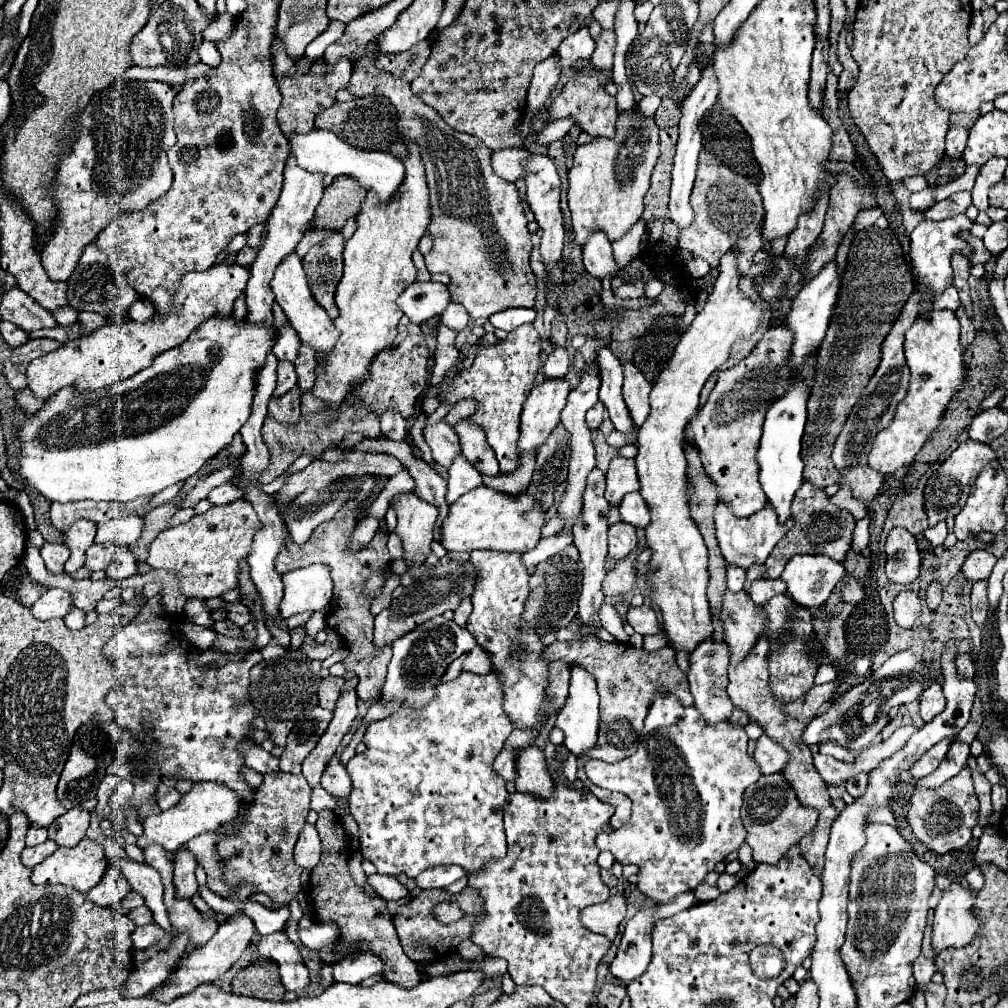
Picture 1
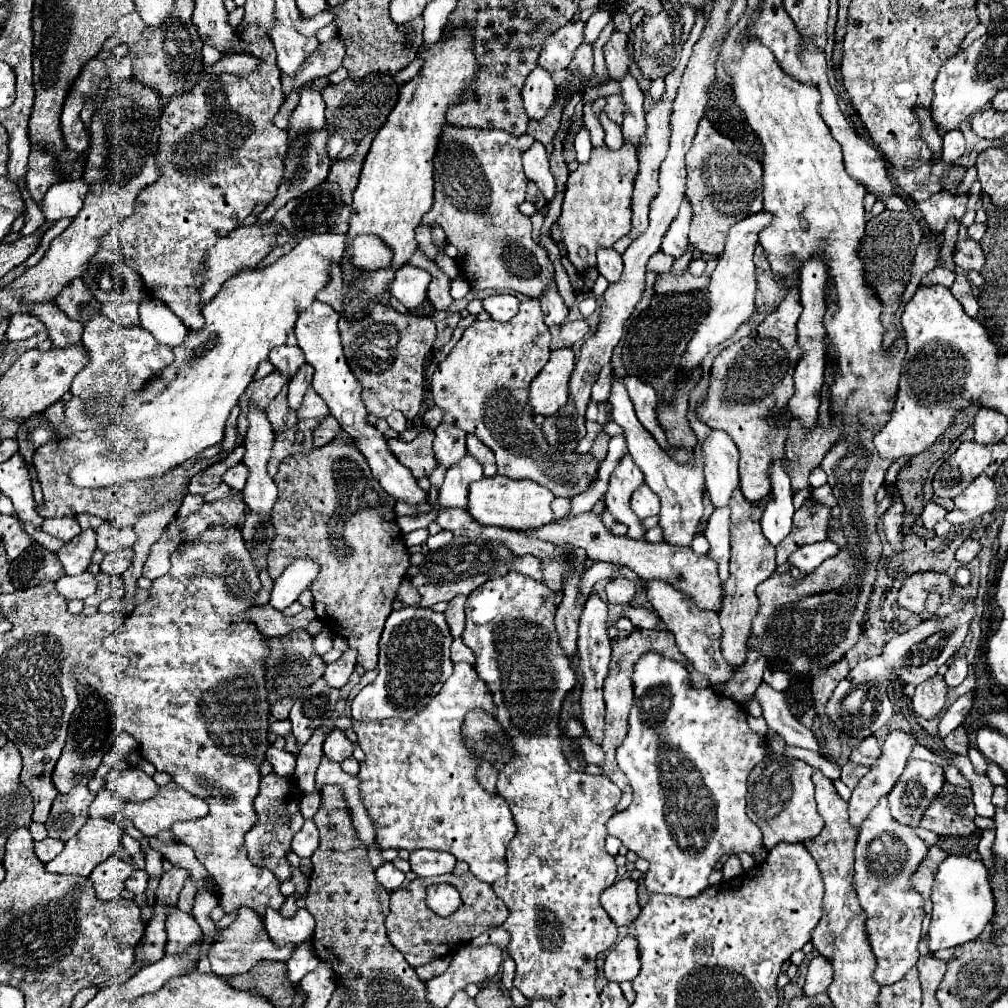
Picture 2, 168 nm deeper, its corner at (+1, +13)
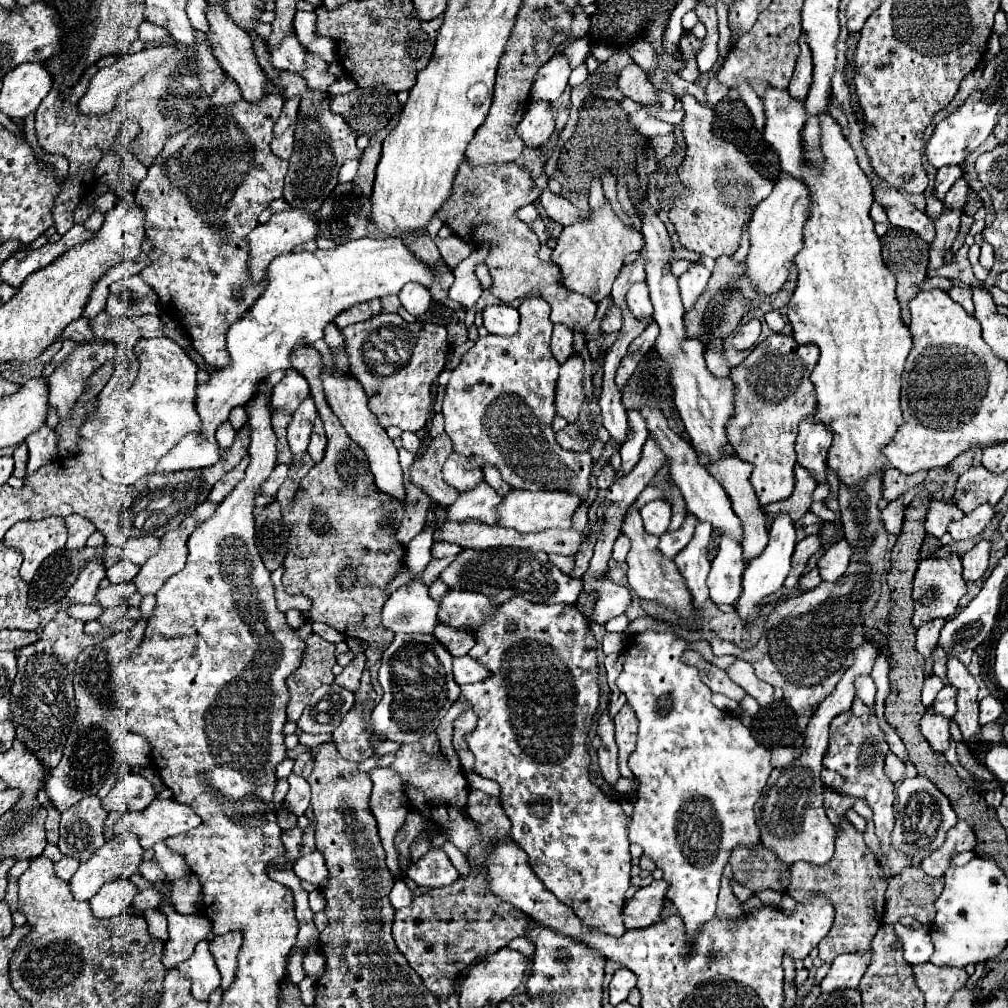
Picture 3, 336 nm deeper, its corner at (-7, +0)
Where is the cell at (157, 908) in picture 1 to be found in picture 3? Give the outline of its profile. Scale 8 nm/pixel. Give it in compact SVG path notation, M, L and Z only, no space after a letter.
M199 941L191 959L177 965L177 969L191 979L191 993L197 1001L207 1001L209 995L219 989L221 975L215 967L213 955L209 953L209 941Z

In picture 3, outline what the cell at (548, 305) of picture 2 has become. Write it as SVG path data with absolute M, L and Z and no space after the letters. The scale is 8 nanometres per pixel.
M555 325L553 337L551 337L551 353L559 363L565 363L573 353L573 333L569 333L569 327Z

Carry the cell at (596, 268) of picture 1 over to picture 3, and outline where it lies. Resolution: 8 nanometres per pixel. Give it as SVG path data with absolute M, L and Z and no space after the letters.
M635 283L629 289L629 293L627 293L627 305L629 305L629 311L633 313L633 317L637 321L651 319L653 305L649 301L649 289L645 287L645 283Z

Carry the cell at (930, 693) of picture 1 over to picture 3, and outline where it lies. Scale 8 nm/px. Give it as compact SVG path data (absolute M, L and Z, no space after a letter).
M927 711L921 719L921 731L935 753L945 753L949 749L949 719L941 719L941 715Z

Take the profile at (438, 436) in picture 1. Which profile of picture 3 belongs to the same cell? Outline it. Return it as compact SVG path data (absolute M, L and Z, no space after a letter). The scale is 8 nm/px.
M453 453L443 465L443 477L445 483L459 489L459 493L463 493L463 491L471 491L483 481L483 471L479 467L473 467L473 463L469 463L463 455Z

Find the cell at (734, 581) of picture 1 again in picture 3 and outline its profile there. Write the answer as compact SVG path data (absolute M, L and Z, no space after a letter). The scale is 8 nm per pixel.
M721 537L719 553L713 559L707 577L711 599L715 603L735 605L735 601L741 595L743 569L745 569L745 559L743 559L741 545L729 537Z

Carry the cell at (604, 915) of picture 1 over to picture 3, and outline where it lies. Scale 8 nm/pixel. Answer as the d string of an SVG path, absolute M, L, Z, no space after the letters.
M665 879L653 881L647 887L641 887L623 909L623 921L627 929L651 927L661 919L661 911L667 901L669 883Z

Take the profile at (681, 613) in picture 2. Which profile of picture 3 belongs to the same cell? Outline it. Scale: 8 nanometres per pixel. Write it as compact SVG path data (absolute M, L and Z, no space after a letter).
M629 509L627 511L627 517L625 517L625 523L623 523L623 529L621 529L629 539L631 539L631 551L627 555L627 575L629 575L629 587L641 597L641 599L651 599L651 601L657 601L665 607L671 607L675 609L681 617L685 619L695 619L695 609L691 607L691 595L685 587L685 579L681 577L681 573L677 571L675 563L667 557L661 555L661 551L657 549L657 543L659 543L659 537L653 537L649 535L645 529L643 529L643 523L641 523L641 515L639 511L635 509Z

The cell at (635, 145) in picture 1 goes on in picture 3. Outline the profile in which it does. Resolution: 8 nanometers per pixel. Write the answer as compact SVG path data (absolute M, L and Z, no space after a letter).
M609 203L597 209L591 217L581 223L573 223L565 227L557 239L553 249L553 263L561 269L559 283L569 291L587 295L595 303L611 295L611 285L623 267L623 259L627 253L639 251L643 247L643 235L637 229L627 227L611 209Z

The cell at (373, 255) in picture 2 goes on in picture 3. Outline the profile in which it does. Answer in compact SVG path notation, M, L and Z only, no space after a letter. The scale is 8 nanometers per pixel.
M365 237L365 239L357 239L357 241L337 245L335 249L285 253L285 255L279 255L277 259L273 259L273 263L269 265L269 273L265 277L265 281L267 281L265 291L255 301L255 305L247 311L247 315L243 315L227 331L227 349L229 349L229 355L231 355L231 363L227 367L217 369L215 373L211 373L209 383L197 385L197 411L203 419L201 435L205 435L205 439L201 441L195 435L187 435L185 439L181 439L169 451L169 455L165 455L161 459L161 463L157 467L157 473L169 473L169 471L181 471L181 469L201 469L201 467L209 467L209 465L217 463L217 459L219 459L219 445L217 445L217 439L215 439L217 427L229 419L229 413L231 413L233 407L245 405L253 397L257 385L263 379L267 379L277 369L289 369L289 359L291 359L293 347L299 339L305 339L307 343L313 343L313 341L321 339L323 329L329 323L333 323L333 319L341 311L345 311L345 309L349 309L357 303L371 301L375 297L397 295L401 291L401 287L411 283L411 281L417 281L425 287L431 287L437 273L439 271L435 271L425 261L415 257L409 251L409 247L401 241L401 237L389 237L389 239Z

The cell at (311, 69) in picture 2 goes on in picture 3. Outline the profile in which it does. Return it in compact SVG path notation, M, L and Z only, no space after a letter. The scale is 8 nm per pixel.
M293 97L293 99L287 99L287 101L285 101L283 111L281 111L281 115L279 115L279 119L277 119L275 127L273 127L273 135L275 135L275 137L277 137L277 135L283 135L283 131L295 123L295 119L297 119L297 109L299 109L299 97Z

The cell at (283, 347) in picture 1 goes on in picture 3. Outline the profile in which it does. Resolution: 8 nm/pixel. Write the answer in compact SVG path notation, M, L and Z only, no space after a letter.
M287 369L287 375L273 387L269 405L273 411L285 411L293 415L293 411L307 397L309 397L309 385L305 383L303 375L297 375L297 371Z

